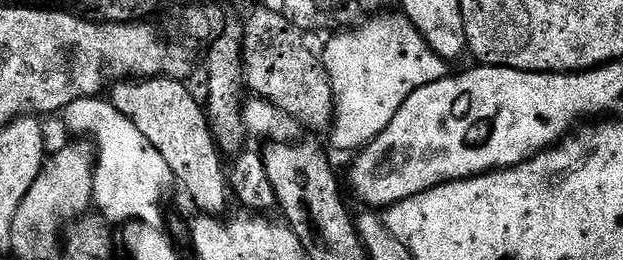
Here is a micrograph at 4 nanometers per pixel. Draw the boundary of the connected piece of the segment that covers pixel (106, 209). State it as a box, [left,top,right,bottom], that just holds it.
[62,96,174,229]

